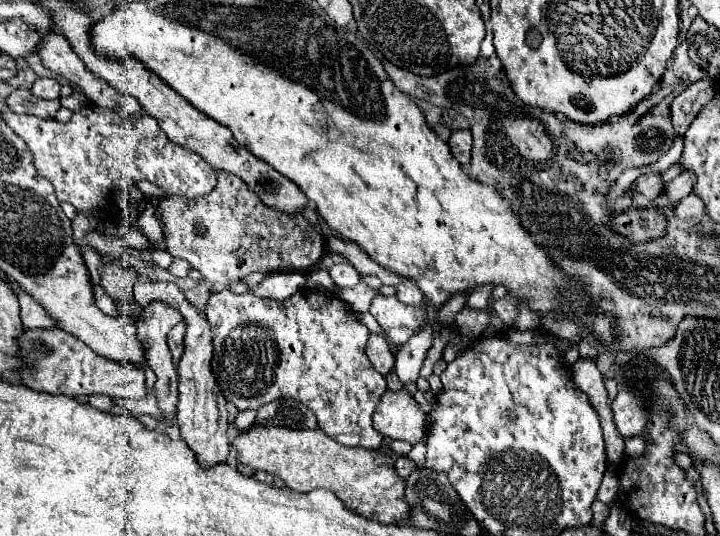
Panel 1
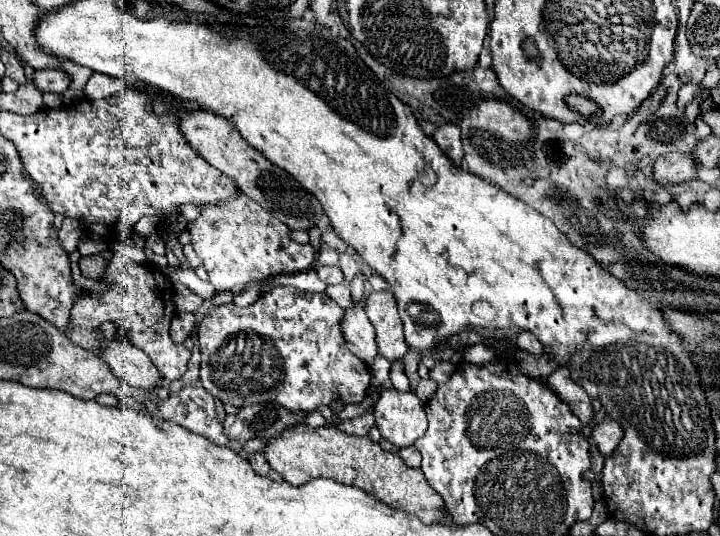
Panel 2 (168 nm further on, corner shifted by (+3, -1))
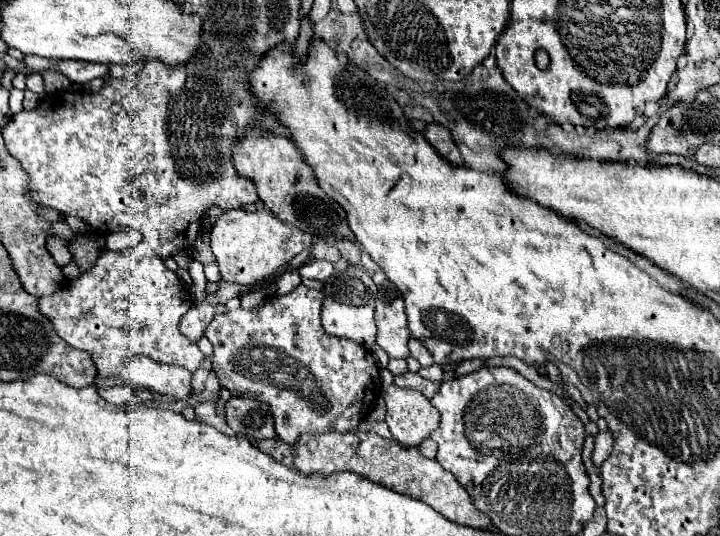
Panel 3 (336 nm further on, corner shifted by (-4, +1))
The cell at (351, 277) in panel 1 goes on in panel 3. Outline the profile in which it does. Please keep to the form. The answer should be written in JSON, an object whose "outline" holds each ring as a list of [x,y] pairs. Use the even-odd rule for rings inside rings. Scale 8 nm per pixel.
{"outline":[[[310,260],[304,266],[300,266],[300,276],[302,278],[312,278],[312,280],[326,280],[332,274],[332,264],[326,260]]]}

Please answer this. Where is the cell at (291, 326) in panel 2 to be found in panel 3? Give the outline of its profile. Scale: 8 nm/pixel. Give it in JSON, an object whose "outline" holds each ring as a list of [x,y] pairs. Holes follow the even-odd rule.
{"outline":[[[300,284],[292,292],[270,298],[254,310],[238,308],[234,312],[218,314],[206,328],[206,338],[214,346],[212,370],[216,372],[220,386],[228,388],[236,396],[252,396],[254,400],[266,402],[274,416],[276,436],[290,446],[294,446],[298,436],[304,432],[320,434],[342,428],[338,426],[342,418],[356,424],[368,414],[370,402],[378,394],[380,370],[372,352],[354,340],[334,338],[324,332],[320,322],[322,300],[322,292]]]}

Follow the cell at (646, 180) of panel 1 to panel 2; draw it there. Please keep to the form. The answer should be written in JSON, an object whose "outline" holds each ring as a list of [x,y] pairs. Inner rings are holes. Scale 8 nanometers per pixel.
{"outline":[[[671,152],[667,156],[661,156],[655,166],[653,166],[653,180],[659,186],[667,186],[667,184],[681,184],[681,182],[689,182],[697,176],[697,164],[693,162],[693,158],[689,154],[681,154],[681,152]]]}

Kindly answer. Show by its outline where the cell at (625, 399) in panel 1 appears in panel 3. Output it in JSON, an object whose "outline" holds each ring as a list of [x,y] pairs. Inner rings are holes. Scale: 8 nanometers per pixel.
{"outline":[[[608,430],[598,432],[596,438],[594,438],[594,452],[592,452],[592,462],[598,468],[598,472],[600,472],[602,462],[610,456],[610,452],[612,452],[612,436],[610,436],[610,432]]]}

